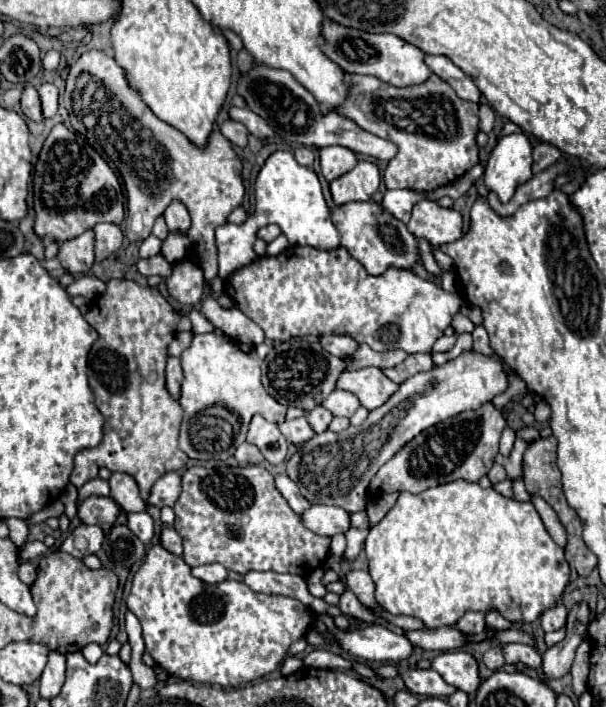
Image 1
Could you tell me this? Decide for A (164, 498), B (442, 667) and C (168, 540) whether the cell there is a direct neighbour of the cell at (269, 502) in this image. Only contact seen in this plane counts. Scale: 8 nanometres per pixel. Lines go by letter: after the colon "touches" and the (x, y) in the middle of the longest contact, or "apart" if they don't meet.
A: touches (180, 491)
B: apart
C: touches (181, 540)

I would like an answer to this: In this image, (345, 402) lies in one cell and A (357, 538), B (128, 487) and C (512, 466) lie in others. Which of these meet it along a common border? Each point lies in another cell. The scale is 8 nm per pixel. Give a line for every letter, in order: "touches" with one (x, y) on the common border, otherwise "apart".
A: apart
B: apart
C: apart

